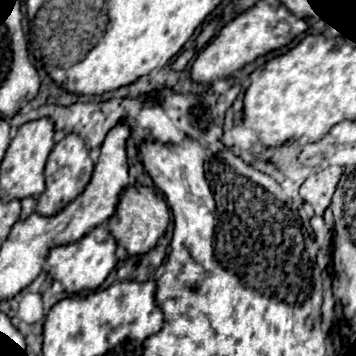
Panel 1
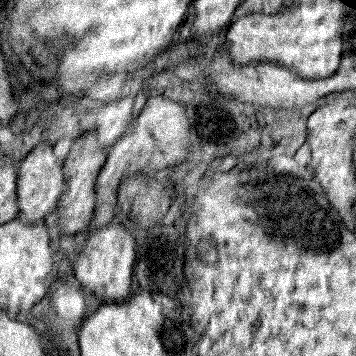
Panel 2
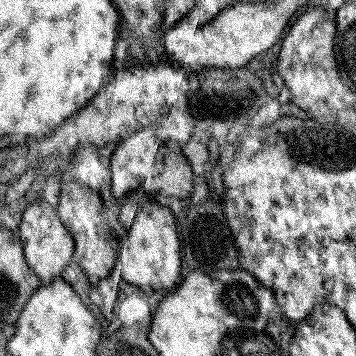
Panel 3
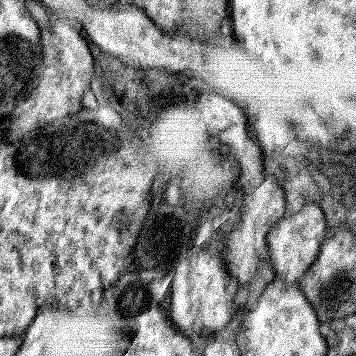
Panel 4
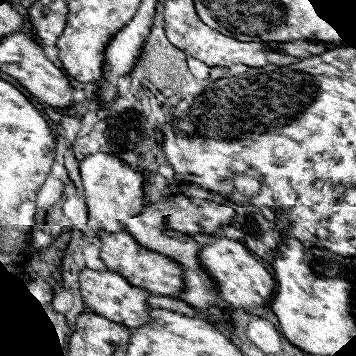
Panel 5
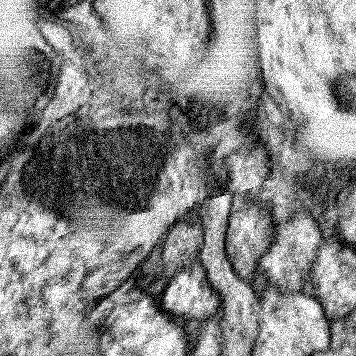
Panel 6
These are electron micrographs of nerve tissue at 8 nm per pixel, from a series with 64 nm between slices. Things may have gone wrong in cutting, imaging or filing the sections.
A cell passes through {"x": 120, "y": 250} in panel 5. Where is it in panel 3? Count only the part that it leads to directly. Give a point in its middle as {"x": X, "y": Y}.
{"x": 81, "y": 208}

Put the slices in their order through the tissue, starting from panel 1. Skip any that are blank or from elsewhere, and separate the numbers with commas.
1, 6, 5, 2, 4, 3

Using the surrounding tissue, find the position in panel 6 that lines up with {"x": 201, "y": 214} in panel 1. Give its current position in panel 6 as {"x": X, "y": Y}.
{"x": 168, "y": 202}

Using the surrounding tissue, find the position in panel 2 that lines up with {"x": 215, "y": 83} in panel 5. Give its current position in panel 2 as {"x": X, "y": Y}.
{"x": 299, "y": 179}

